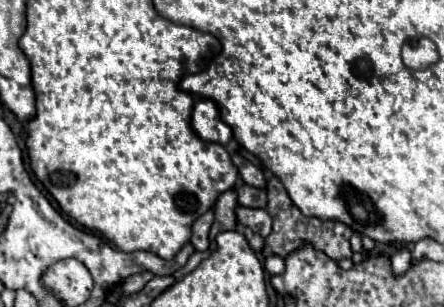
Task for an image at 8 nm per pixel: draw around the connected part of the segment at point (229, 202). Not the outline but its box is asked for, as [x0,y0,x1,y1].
[211,188,237,240]

